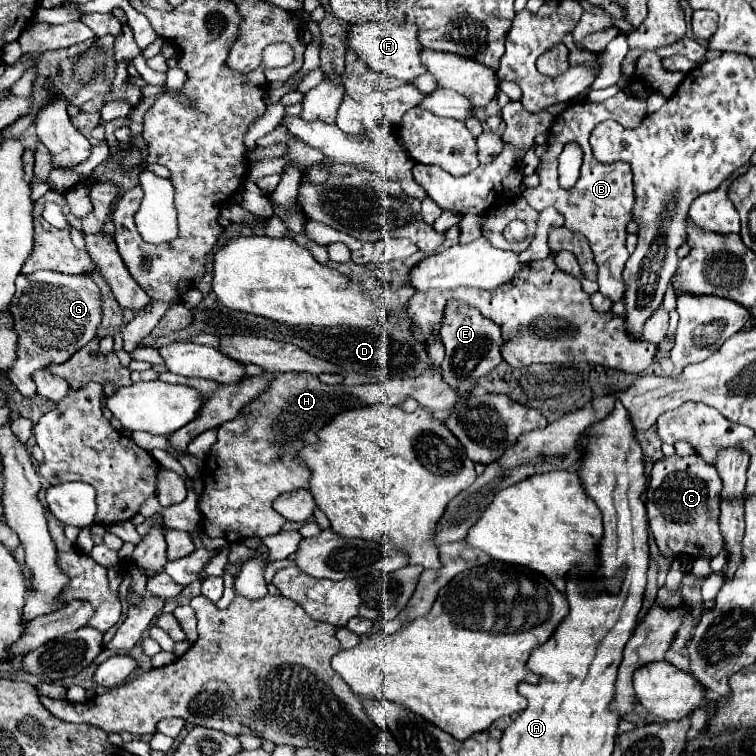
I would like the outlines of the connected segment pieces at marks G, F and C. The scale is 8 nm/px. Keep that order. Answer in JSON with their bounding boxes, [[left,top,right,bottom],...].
[[12,271,100,399],[346,21,426,83],[646,455,724,561]]

